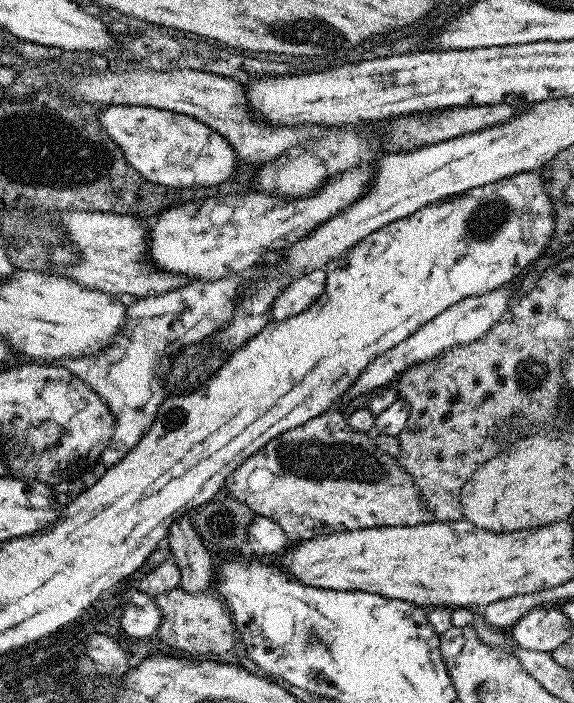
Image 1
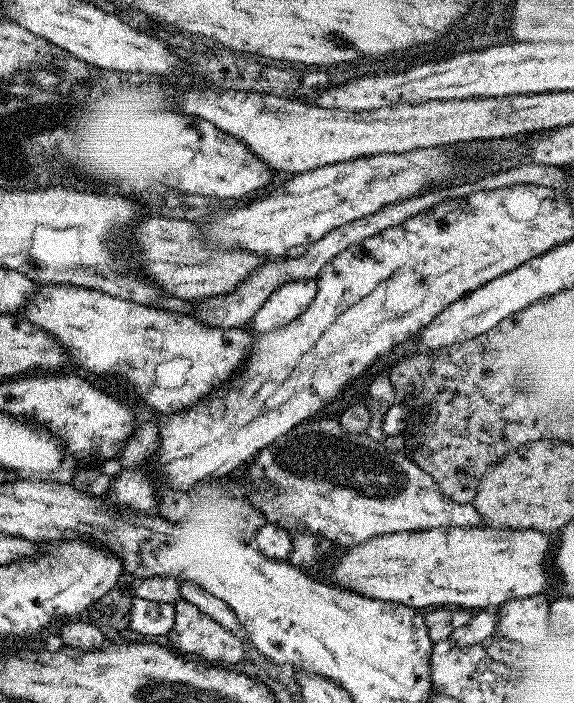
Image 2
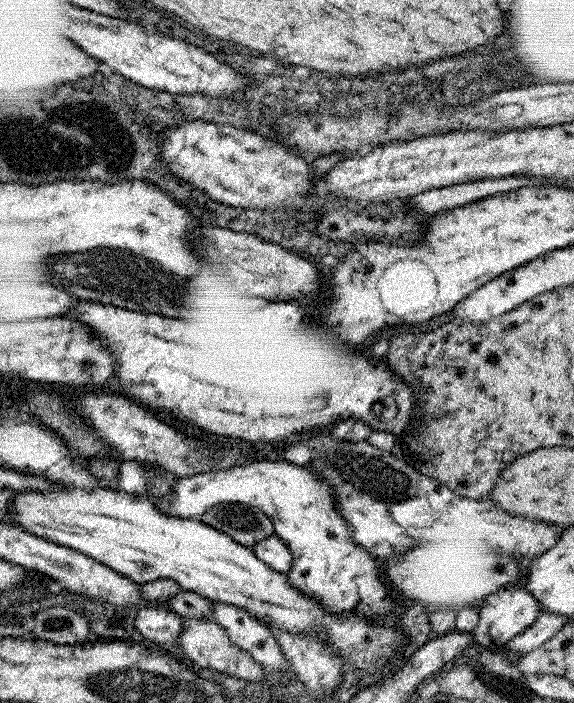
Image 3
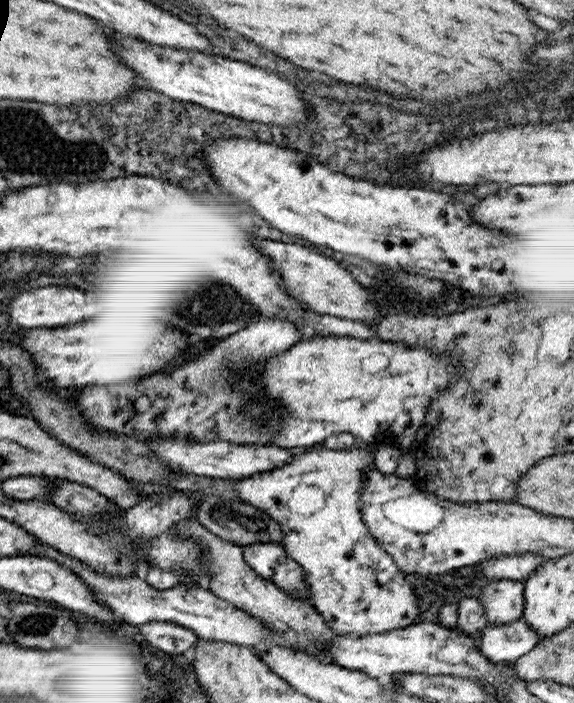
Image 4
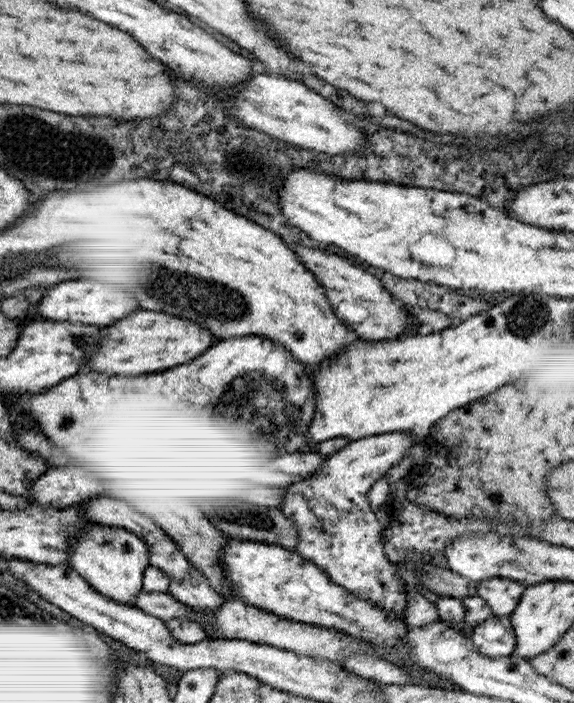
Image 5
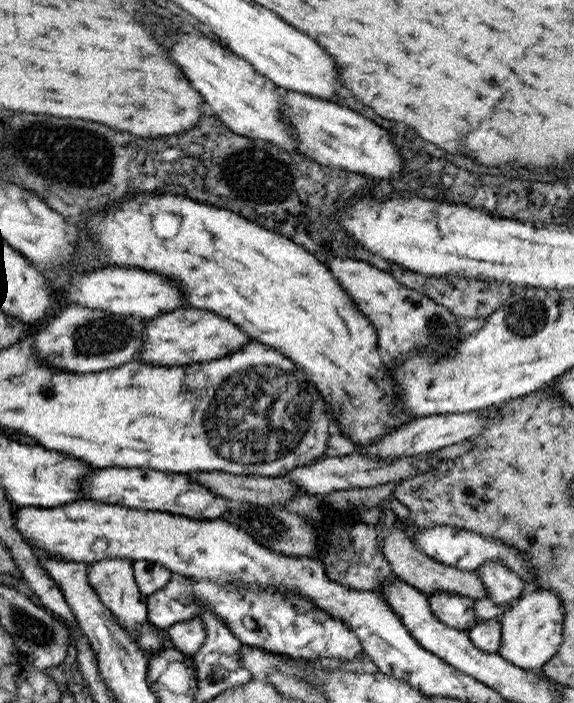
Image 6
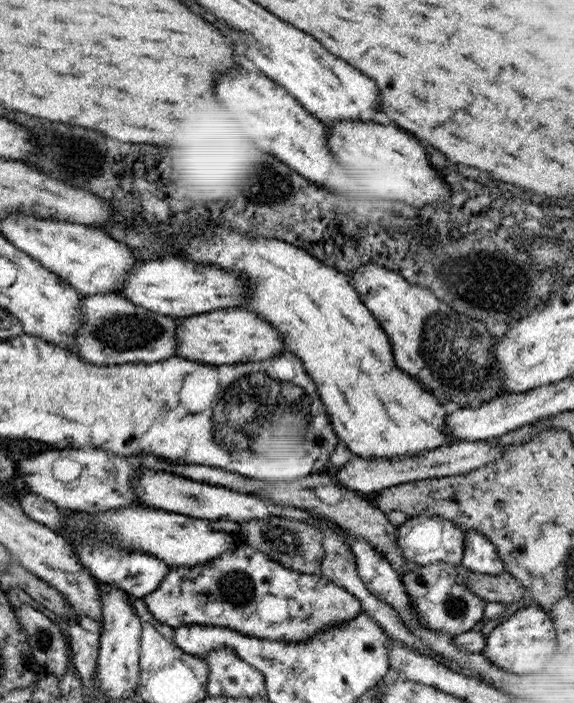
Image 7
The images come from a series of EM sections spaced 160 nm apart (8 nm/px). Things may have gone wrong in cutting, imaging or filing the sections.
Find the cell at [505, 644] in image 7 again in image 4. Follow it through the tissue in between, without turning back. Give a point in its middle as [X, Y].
[562, 589]

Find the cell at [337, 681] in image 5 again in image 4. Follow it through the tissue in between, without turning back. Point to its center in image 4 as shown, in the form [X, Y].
[28, 576]

